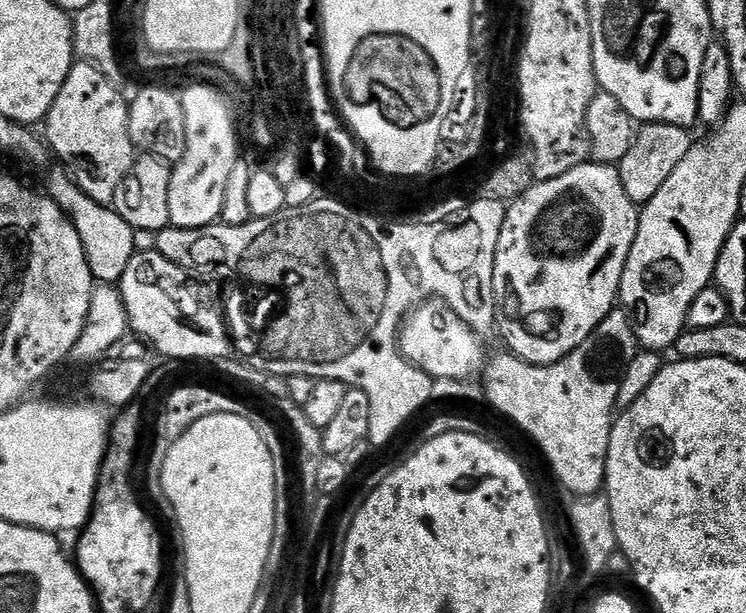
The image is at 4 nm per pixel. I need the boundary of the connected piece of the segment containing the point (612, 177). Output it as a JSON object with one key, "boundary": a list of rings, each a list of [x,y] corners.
{"boundary":[[[585,162],[574,166],[574,170],[566,170],[566,174],[562,174],[558,178],[550,178],[549,180],[542,180],[533,183],[531,188],[527,188],[518,199],[511,201],[507,205],[507,212],[505,214],[505,224],[502,226],[501,237],[498,238],[497,256],[494,258],[494,274],[493,274],[493,290],[494,298],[496,299],[496,323],[495,327],[500,328],[500,336],[505,340],[507,351],[516,356],[520,360],[525,360],[528,364],[557,364],[562,358],[566,358],[566,354],[570,354],[582,342],[586,342],[586,338],[590,338],[590,334],[598,327],[607,316],[613,312],[617,307],[618,297],[620,295],[620,283],[622,282],[622,274],[626,270],[626,258],[630,254],[630,250],[634,246],[634,238],[638,234],[638,222],[640,221],[640,208],[633,200],[626,194],[626,190],[620,181],[619,171],[610,164],[598,164],[595,162]]]}

